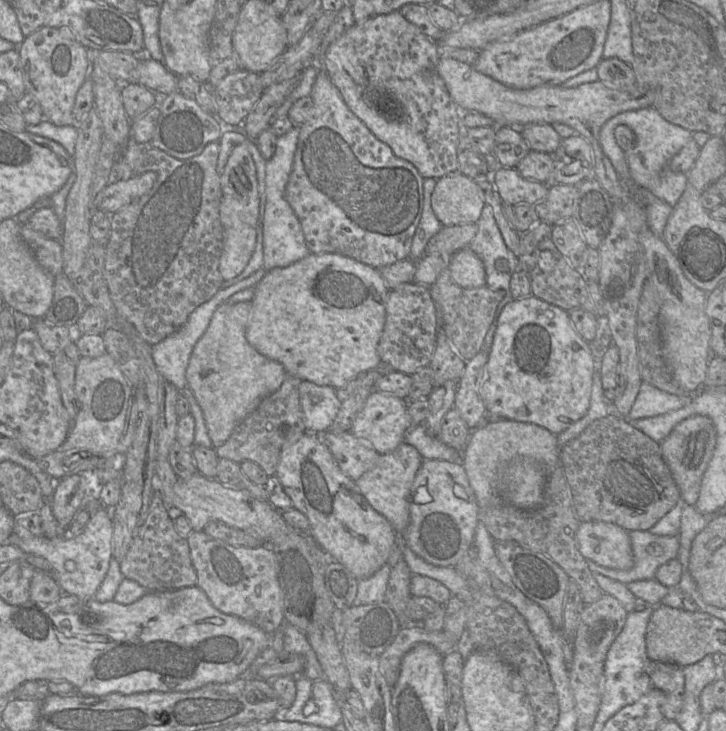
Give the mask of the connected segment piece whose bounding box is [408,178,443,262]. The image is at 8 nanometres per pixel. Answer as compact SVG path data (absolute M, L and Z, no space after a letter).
M424 178L424 204L422 215L415 231L408 257L413 262L417 262L424 256L424 251L429 240L443 227L435 216L431 206L431 195L435 189L436 183L437 179L435 178Z

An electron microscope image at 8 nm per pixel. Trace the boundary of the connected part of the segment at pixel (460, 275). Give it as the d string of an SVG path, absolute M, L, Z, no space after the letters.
M468 247L456 252L448 270L452 281L462 288L486 286L486 273L481 259Z

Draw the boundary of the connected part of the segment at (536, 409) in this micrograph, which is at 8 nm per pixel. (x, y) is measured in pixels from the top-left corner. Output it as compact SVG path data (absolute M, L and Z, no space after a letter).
M531 295L506 304L498 317L480 397L488 415L536 424L558 435L587 413L593 371L589 342L577 333L569 313Z

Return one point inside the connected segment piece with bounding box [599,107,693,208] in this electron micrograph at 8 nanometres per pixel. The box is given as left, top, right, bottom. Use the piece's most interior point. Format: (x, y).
(646, 163)

